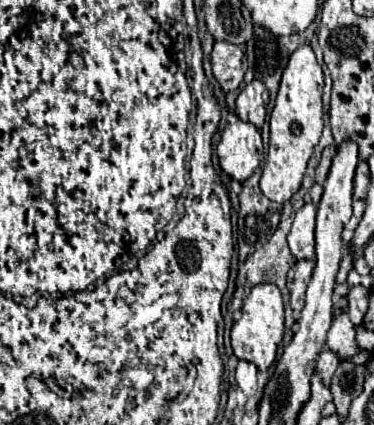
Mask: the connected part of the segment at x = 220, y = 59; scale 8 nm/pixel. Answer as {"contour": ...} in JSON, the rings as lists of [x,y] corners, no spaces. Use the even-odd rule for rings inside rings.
{"contour":[[[216,42],[212,50],[212,74],[224,92],[234,92],[244,80],[244,54],[234,44]]]}

